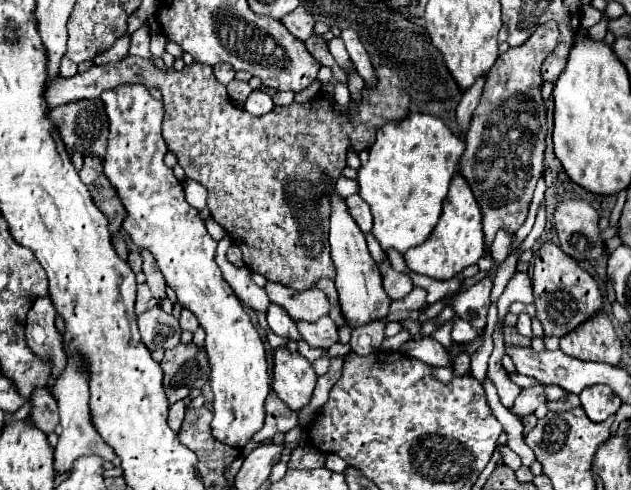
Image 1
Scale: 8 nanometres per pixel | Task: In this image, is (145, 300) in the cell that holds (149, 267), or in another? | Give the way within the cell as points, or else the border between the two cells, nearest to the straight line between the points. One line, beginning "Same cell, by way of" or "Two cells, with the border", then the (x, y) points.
Two cells, with the border (146, 282), (146, 285), (148, 285), (148, 287), (150, 288), (152, 295), (154, 295), (158, 303)

